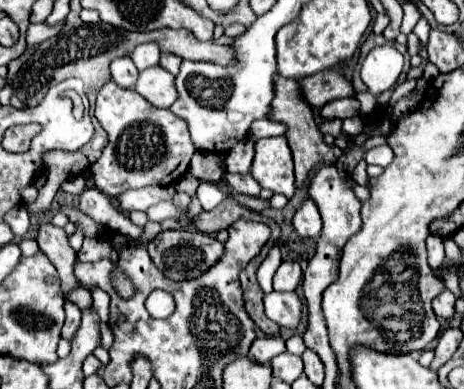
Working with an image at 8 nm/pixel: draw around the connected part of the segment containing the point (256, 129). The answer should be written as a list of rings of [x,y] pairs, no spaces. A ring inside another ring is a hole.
[[[268,119],[254,121],[250,127],[250,133],[248,133],[248,137],[252,137],[254,141],[258,141],[262,137],[274,137],[274,135],[284,135],[284,125],[268,121]]]

